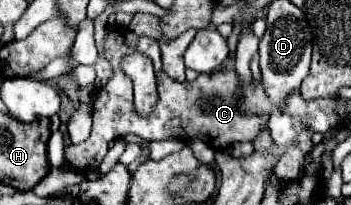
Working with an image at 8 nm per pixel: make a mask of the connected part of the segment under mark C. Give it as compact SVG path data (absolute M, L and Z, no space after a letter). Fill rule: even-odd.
M113 27L107 29L105 43L103 43L103 57L111 63L113 77L97 89L95 101L93 101L93 131L87 141L81 145L69 145L65 149L65 161L71 169L87 173L95 171L103 157L107 155L107 145L109 141L121 139L129 133L135 133L143 137L145 141L155 141L155 139L179 139L179 141L191 141L191 139L201 139L213 149L227 149L237 141L249 141L253 143L255 137L263 127L267 127L267 117L273 111L273 105L263 89L263 81L251 81L243 85L239 81L237 71L227 69L227 71L217 71L217 73L203 73L199 75L193 83L177 83L167 77L161 69L161 53L159 53L159 41L131 33L129 27ZM141 51L153 59L155 65L155 77L157 77L157 93L159 101L155 109L143 117L135 113L133 105L133 91L131 91L131 81L121 73L119 61L123 55ZM237 89L243 89L243 97L237 95Z

